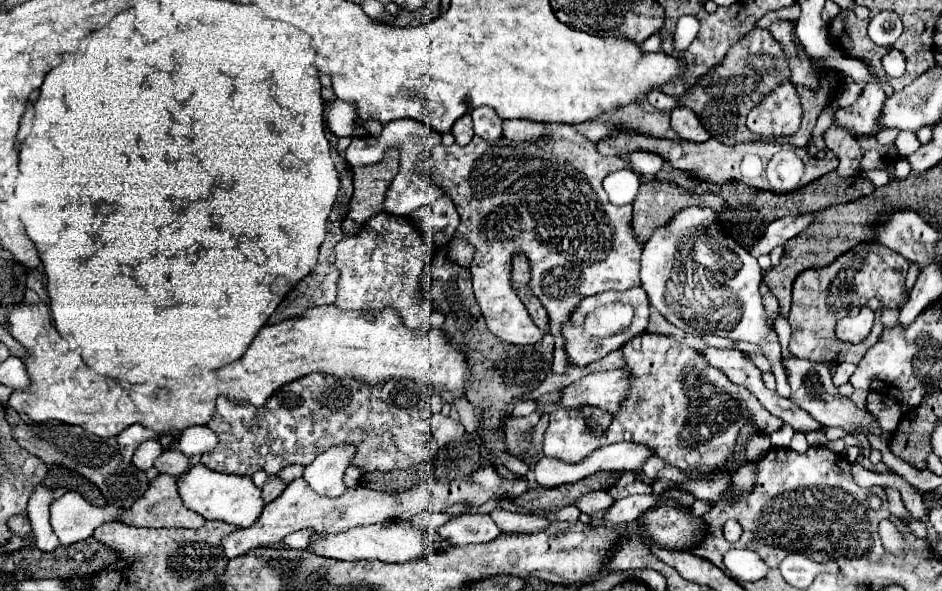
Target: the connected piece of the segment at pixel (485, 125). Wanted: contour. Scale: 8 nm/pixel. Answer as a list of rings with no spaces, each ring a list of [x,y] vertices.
[[[474,108],[472,112],[472,120],[474,120],[474,134],[484,138],[484,140],[498,140],[502,138],[502,118],[498,114],[494,114],[492,108]]]

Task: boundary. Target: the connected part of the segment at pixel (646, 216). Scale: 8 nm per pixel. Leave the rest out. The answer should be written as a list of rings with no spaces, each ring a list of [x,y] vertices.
[[[648,182],[648,184],[642,184],[640,190],[638,190],[638,196],[634,198],[632,202],[634,206],[634,214],[632,214],[632,228],[634,228],[634,236],[638,240],[638,244],[644,246],[646,240],[650,240],[650,236],[654,234],[656,228],[662,228],[662,224],[670,222],[682,208],[688,208],[688,206],[712,206],[714,210],[722,210],[724,206],[724,200],[720,200],[718,196],[712,196],[712,194],[690,194],[674,184],[666,184],[666,182]]]

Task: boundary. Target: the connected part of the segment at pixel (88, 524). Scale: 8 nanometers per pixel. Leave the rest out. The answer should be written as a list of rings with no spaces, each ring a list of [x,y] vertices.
[[[66,492],[52,502],[50,524],[62,544],[74,544],[90,538],[94,528],[106,522],[116,522],[120,512],[118,506],[92,506],[78,492]]]

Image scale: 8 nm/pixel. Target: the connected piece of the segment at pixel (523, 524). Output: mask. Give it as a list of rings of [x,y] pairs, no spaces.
[[[494,508],[490,514],[492,514],[492,520],[498,524],[498,528],[504,534],[510,534],[510,532],[540,532],[540,530],[550,526],[550,522],[540,518],[540,516],[512,514],[512,512],[506,512],[502,508]]]

